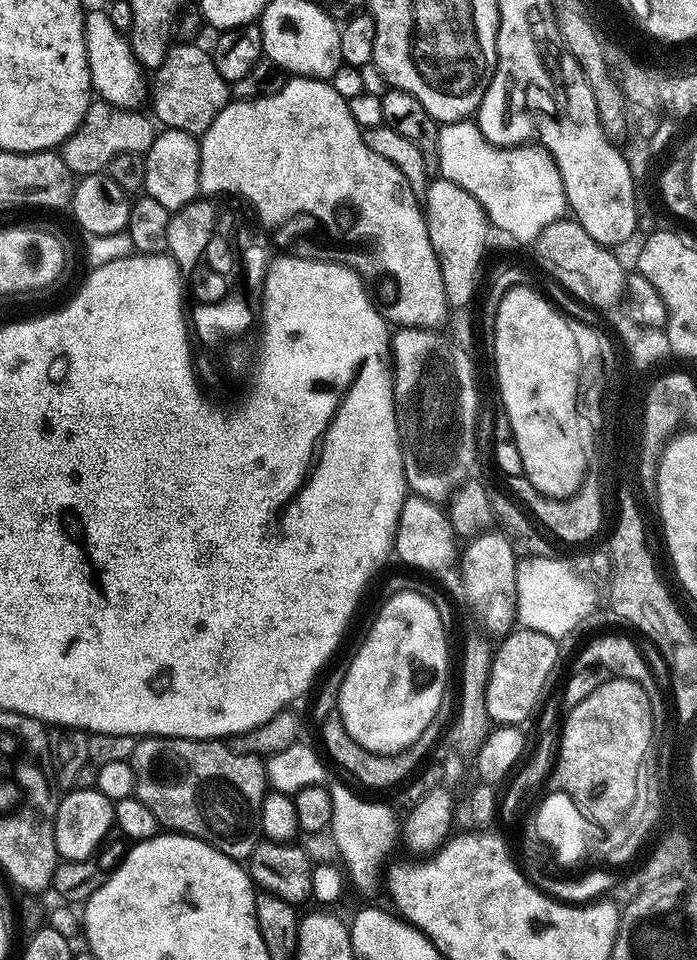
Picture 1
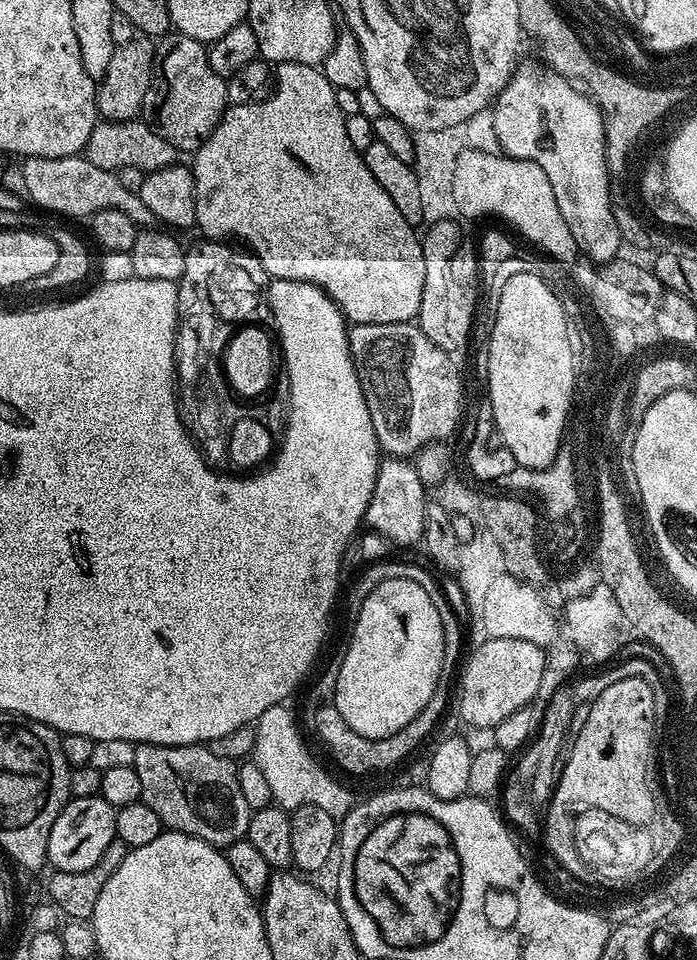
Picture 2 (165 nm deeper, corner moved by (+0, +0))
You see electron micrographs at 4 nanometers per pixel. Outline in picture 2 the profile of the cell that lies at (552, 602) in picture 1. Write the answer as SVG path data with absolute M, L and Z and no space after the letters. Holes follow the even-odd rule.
M481 531L475 533L461 545L459 552L460 566L457 573L466 606L473 612L474 634L477 641L519 638L539 646L541 642L548 642L552 638L552 624L536 594L526 586L516 584L514 580L510 580L508 572L500 570L499 548L492 540L492 535Z

